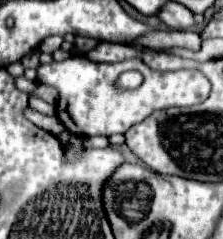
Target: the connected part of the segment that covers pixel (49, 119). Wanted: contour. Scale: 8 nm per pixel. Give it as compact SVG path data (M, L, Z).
M29 108L29 110L25 112L25 116L27 116L27 118L29 118L29 120L31 120L31 122L36 126L39 126L55 136L65 129L64 124L56 115L46 116L44 114L37 114L35 110L31 110L31 108Z

